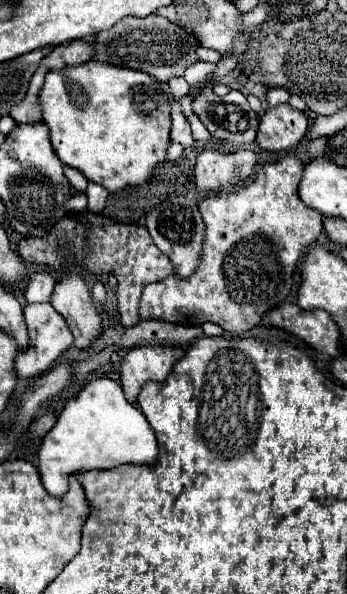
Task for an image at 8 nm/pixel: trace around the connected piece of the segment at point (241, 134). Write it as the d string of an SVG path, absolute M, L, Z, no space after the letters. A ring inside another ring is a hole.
M193 63L187 69L187 73L185 73L185 81L189 83L189 95L191 95L191 109L193 109L193 113L201 119L201 123L209 129L209 133L215 139L235 143L237 147L247 147L247 145L255 143L259 117L257 117L257 113L251 111L245 95L241 91L233 89L227 95L219 97L213 91L213 87L209 85L209 81L205 79L205 63Z

